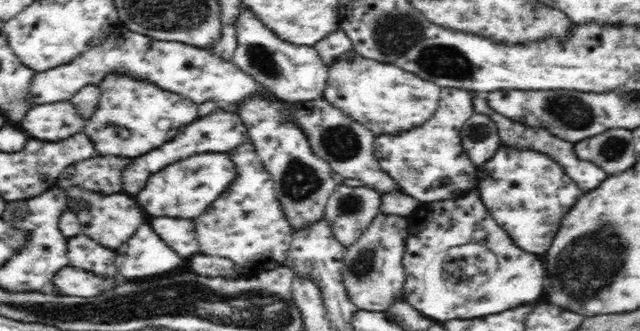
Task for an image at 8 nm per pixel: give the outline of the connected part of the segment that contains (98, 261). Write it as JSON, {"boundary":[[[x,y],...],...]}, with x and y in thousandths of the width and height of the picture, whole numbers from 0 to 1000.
{"boundary":[[[122,710],[106,722],[106,782],[109,804],[122,816],[134,816],[159,840],[183,840],[186,822],[177,810],[178,752],[153,740],[147,722],[134,710]]]}

